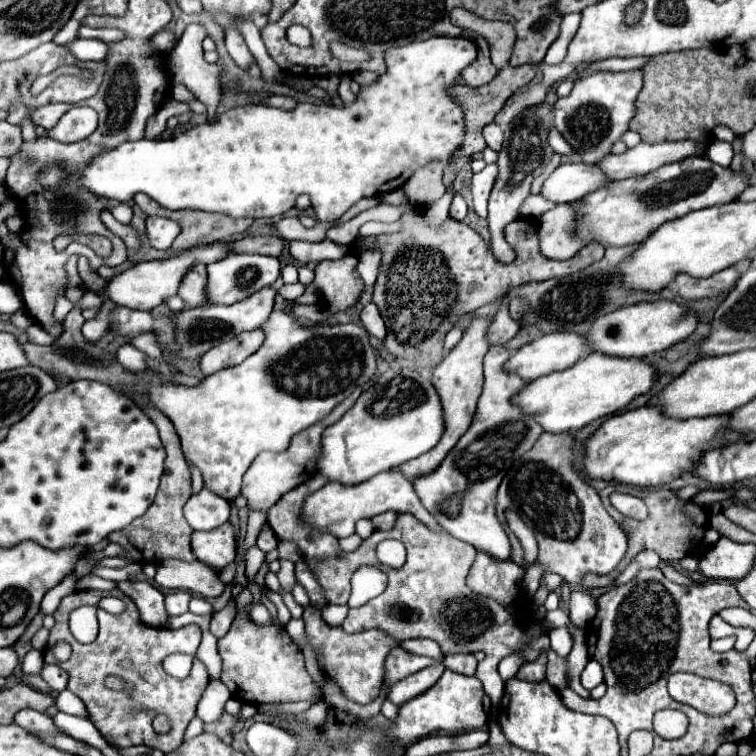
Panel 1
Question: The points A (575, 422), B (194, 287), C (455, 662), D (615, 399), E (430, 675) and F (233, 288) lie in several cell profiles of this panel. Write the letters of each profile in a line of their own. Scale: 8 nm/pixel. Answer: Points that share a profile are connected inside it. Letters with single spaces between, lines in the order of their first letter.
A D
B
C
E
F

